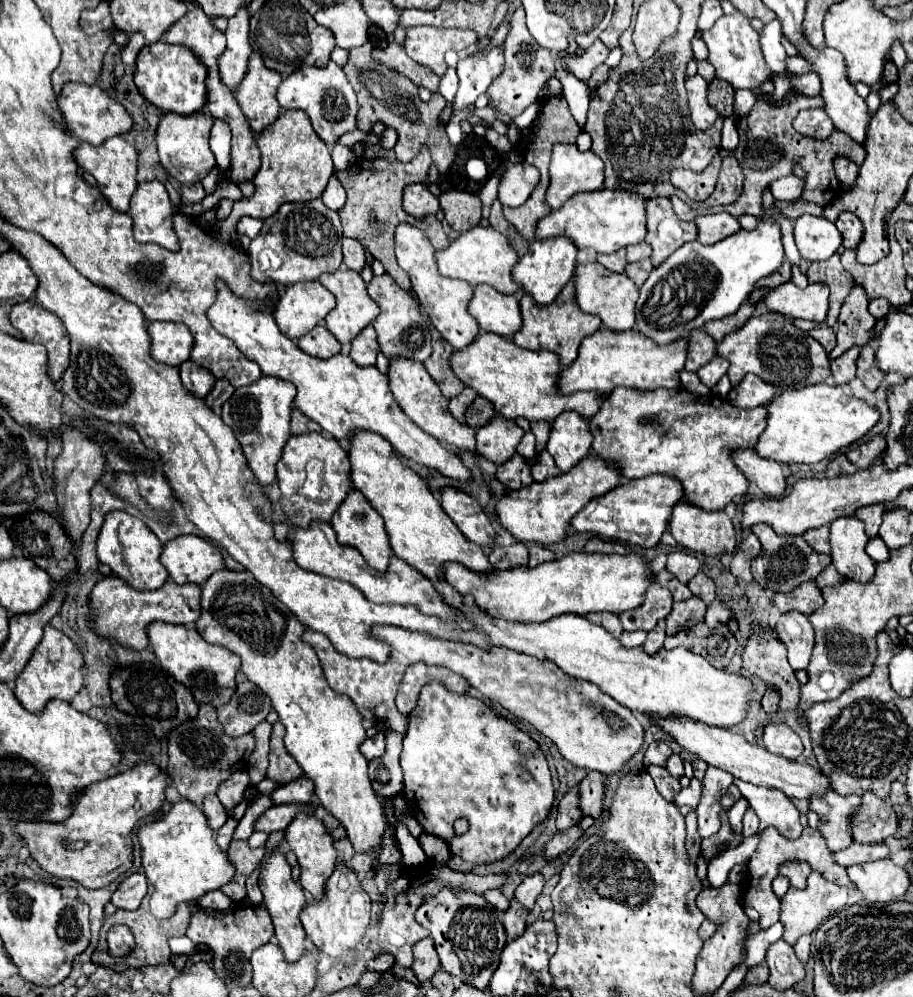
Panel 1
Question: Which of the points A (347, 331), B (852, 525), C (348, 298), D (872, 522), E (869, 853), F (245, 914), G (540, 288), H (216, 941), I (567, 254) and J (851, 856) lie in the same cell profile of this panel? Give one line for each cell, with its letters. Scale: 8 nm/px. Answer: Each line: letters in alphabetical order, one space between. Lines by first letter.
A C
B
D
E J
F H
G I

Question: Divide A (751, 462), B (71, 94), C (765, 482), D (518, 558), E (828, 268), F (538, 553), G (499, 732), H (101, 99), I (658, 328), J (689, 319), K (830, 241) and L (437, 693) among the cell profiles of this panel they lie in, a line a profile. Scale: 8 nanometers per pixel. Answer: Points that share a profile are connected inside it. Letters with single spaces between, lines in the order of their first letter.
A C
B H
D
E
F
G L
I J
K

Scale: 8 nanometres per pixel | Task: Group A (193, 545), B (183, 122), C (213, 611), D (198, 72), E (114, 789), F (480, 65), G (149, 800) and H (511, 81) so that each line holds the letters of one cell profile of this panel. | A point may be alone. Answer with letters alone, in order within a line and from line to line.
A
B
C
D
E G
F
H

